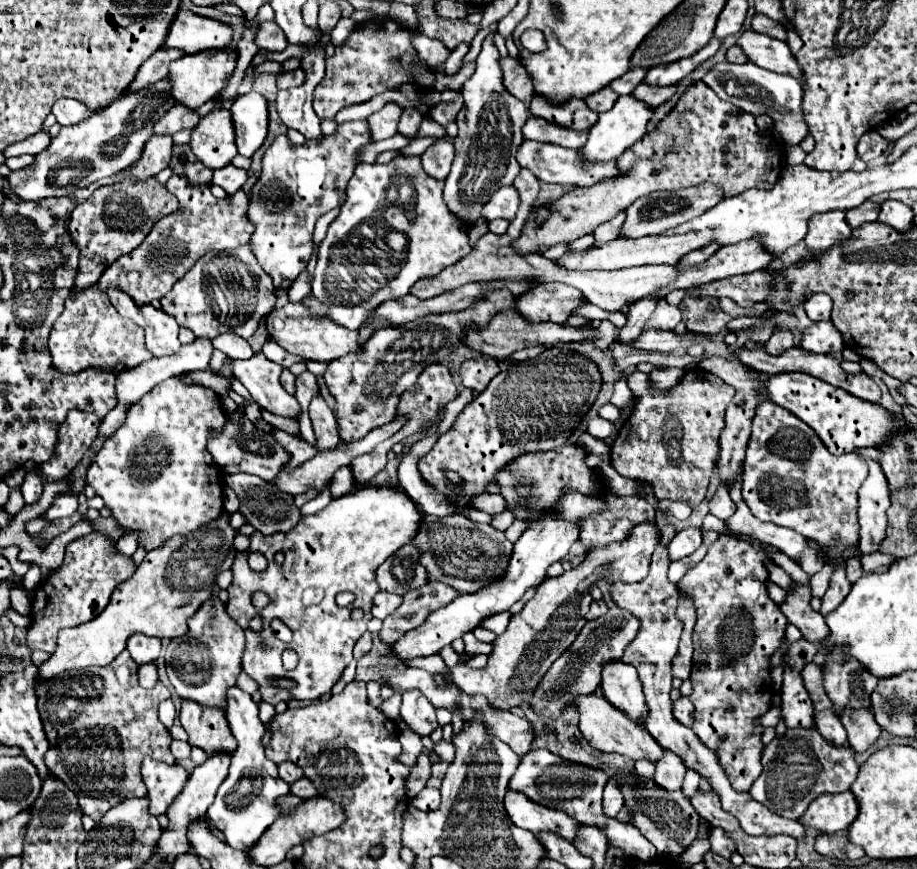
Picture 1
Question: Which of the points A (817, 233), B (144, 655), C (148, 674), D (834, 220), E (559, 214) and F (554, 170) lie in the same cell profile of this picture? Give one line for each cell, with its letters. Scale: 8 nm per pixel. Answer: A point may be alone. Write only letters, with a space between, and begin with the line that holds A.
A D
B
C
E
F

